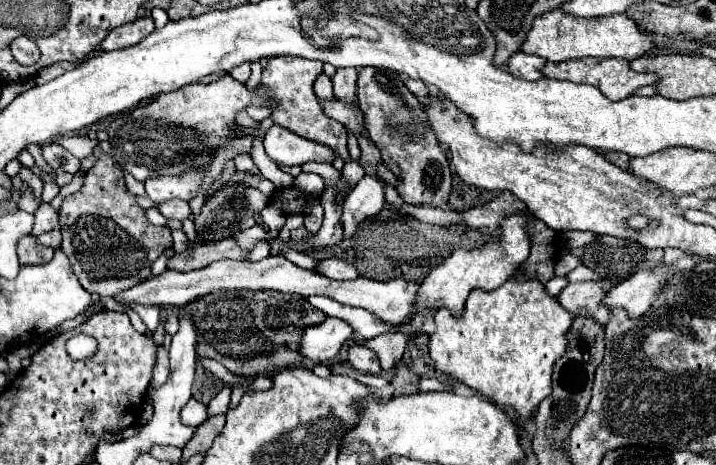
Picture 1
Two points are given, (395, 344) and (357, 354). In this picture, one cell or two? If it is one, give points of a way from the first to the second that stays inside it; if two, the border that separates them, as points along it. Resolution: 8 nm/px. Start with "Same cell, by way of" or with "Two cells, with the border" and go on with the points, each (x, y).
Two cells, with the border (354, 342), (367, 345), (370, 349), (373, 349), (374, 353), (376, 353), (378, 359), (380, 360), (380, 365), (382, 366), (383, 371)

